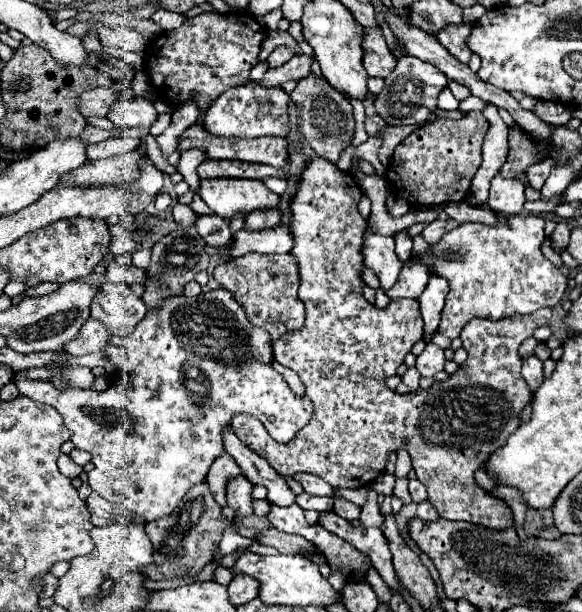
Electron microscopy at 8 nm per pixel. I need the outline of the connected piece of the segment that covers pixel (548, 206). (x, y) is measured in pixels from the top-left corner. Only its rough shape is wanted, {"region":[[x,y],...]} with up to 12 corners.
{"region":[[561,196],[551,200],[541,198],[526,201],[524,208],[532,214],[552,212],[560,203]]}

